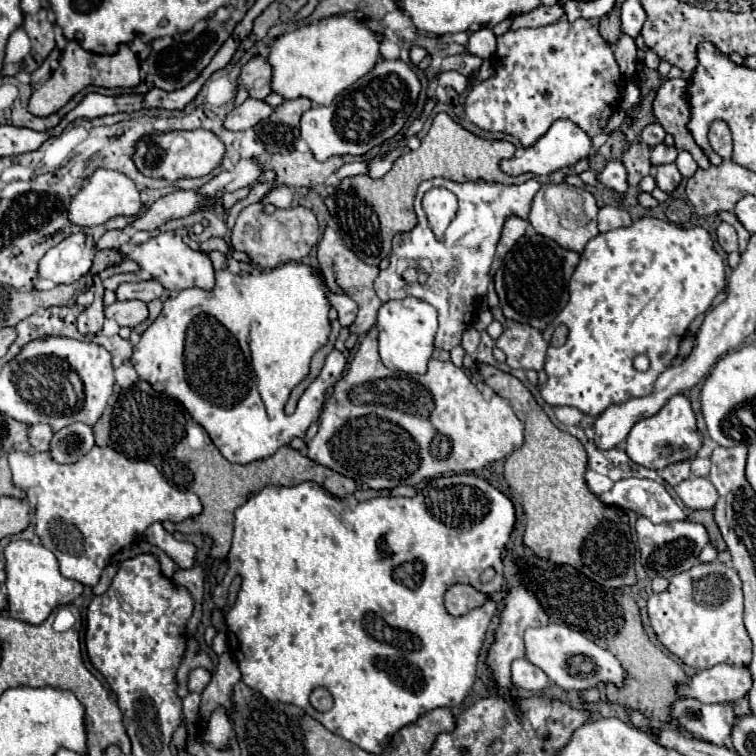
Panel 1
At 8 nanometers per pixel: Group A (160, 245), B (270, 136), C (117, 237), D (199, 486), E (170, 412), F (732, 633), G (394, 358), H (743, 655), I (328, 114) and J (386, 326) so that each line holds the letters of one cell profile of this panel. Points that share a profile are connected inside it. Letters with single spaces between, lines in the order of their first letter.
A
B
C
D E
F H
G J
I

